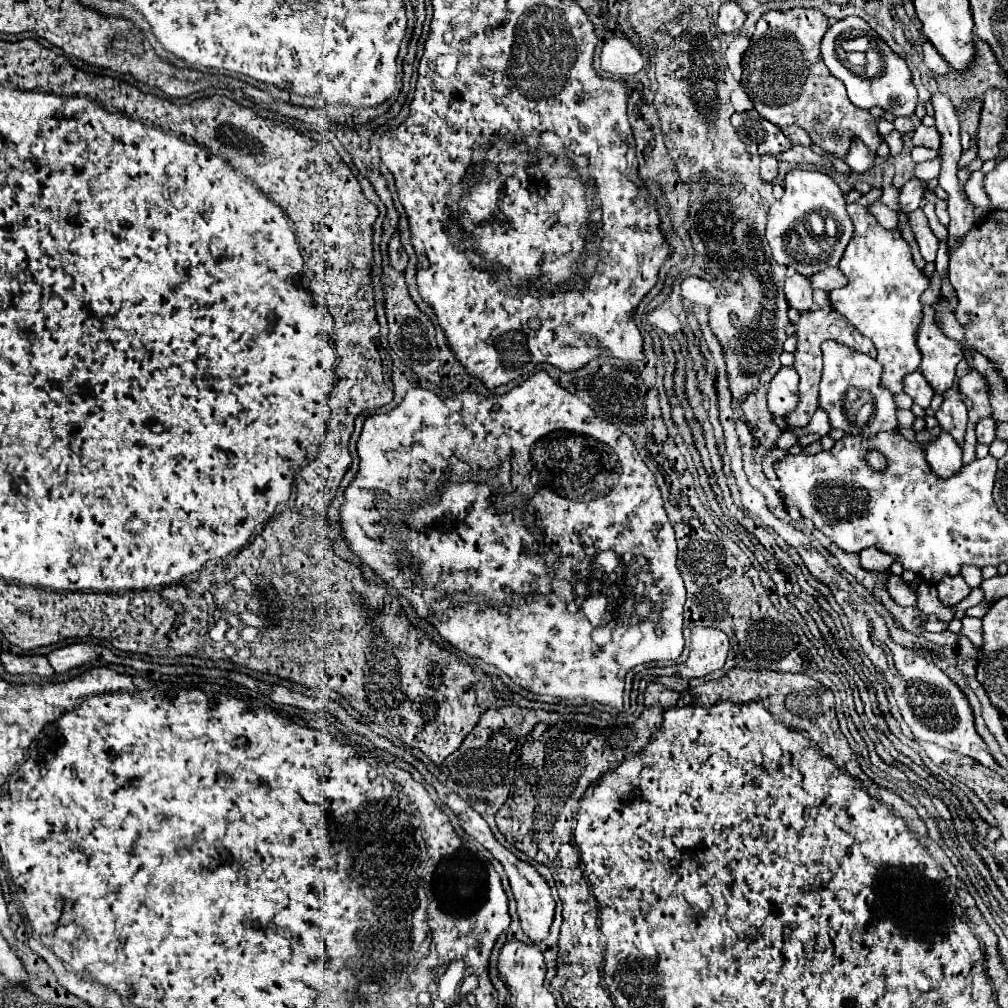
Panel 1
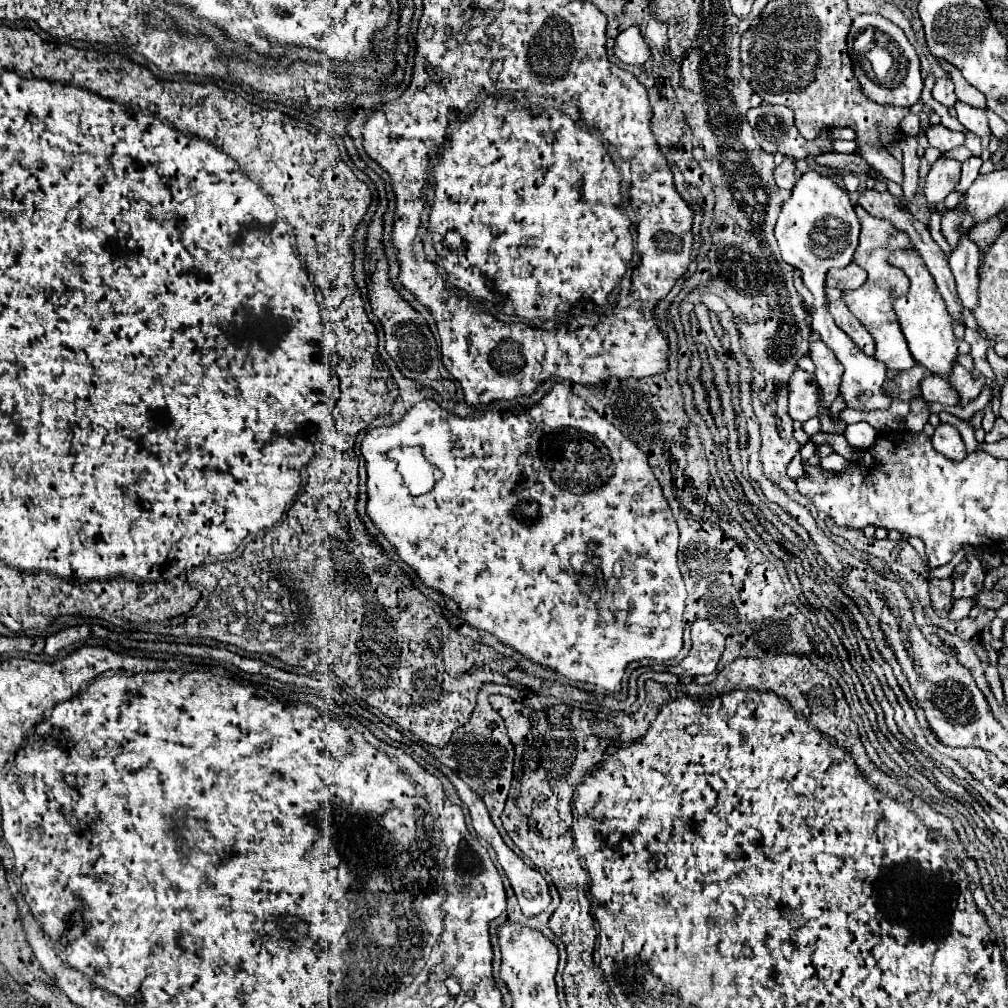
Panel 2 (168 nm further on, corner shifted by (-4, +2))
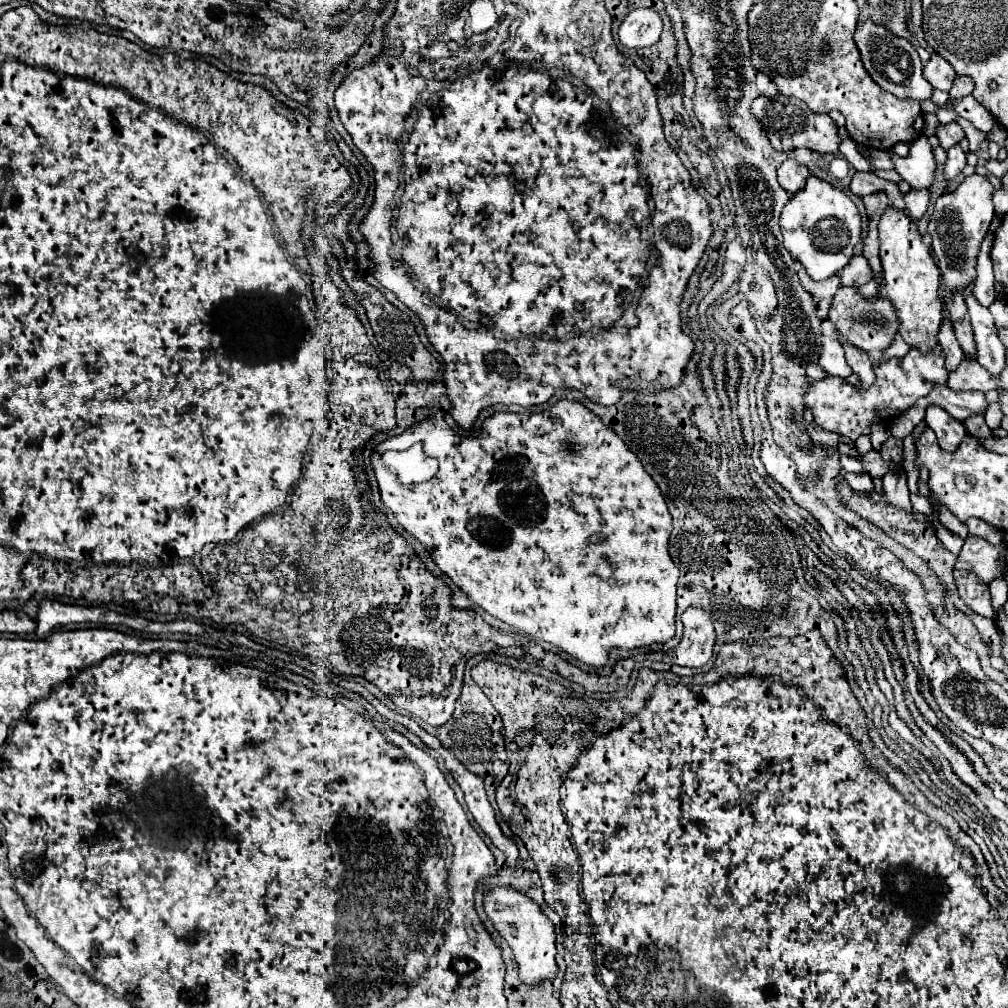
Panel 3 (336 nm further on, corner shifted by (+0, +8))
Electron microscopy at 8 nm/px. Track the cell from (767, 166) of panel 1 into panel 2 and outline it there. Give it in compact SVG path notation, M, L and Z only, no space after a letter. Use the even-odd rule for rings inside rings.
M784 159L776 169L774 169L774 179L776 179L776 185L780 189L792 189L794 183L796 183L796 167L794 167L794 161L792 159Z

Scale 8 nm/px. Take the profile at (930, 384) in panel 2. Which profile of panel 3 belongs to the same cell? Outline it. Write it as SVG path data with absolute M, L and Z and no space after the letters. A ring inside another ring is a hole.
M936 385L932 389L932 393L928 397L922 399L922 403L914 405L914 407L922 407L922 411L928 405L940 405L942 409L946 409L954 419L966 419L970 415L984 415L988 409L988 401L984 397L982 391L964 391L964 393L956 393L946 385Z

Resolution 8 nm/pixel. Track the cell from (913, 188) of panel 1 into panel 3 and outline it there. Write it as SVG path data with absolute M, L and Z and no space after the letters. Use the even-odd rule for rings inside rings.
M954 145L948 149L948 161L944 165L944 177L952 181L956 175L960 175L966 167L966 153L962 151L960 145Z

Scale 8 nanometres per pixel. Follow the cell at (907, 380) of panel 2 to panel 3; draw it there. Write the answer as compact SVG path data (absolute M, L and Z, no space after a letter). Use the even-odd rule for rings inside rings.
M912 347L904 357L892 357L880 365L874 365L874 373L874 385L864 391L860 391L860 387L856 385L846 383L842 377L826 377L822 381L812 381L804 399L814 415L814 421L826 431L858 439L860 435L870 435L872 425L888 427L892 419L910 409L916 399L926 397L934 385L944 385L948 381L944 353L928 351L928 355L924 355L922 351L916 351L916 347Z

